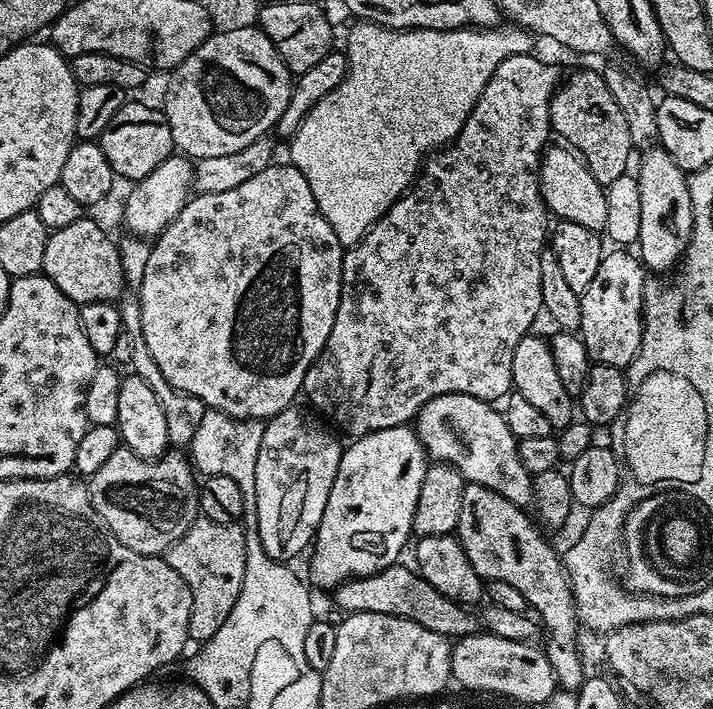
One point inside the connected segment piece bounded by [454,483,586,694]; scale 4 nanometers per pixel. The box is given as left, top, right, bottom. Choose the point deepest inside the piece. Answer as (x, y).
(502, 542)

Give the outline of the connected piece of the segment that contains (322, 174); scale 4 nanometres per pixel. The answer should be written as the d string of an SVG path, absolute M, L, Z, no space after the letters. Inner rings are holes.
M356 22L356 25L349 30L348 48L346 47L348 57L346 78L341 84L334 86L334 90L330 90L330 94L326 94L326 98L322 98L322 102L318 102L318 106L310 110L310 114L306 114L302 126L298 126L298 130L292 135L290 141L290 147L292 147L290 162L306 178L306 182L310 182L310 194L314 194L314 202L318 202L318 210L322 218L330 222L330 230L338 234L338 242L343 248L346 250L353 248L380 221L382 214L390 210L392 203L415 185L416 177L420 175L421 167L429 154L452 143L455 136L462 130L466 118L470 118L470 110L474 110L482 90L486 90L486 82L490 82L494 70L498 70L501 62L507 56L526 56L533 51L533 33L519 26L504 27L434 30L433 28L387 28L381 24Z

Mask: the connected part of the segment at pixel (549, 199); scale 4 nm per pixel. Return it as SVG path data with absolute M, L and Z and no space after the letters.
M567 146L559 147L549 147L540 162L540 193L545 209L560 220L578 222L578 226L586 226L586 230L603 233L606 226L605 185L590 174L586 162L578 153Z

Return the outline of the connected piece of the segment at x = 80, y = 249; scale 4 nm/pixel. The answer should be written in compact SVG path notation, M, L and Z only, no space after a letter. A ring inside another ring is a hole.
M81 218L71 226L55 229L49 235L42 269L43 275L48 276L50 282L54 282L54 286L58 286L58 290L62 290L62 294L66 294L66 298L70 298L77 306L99 300L116 302L124 292L124 260L120 257L115 242L94 221L88 219Z

